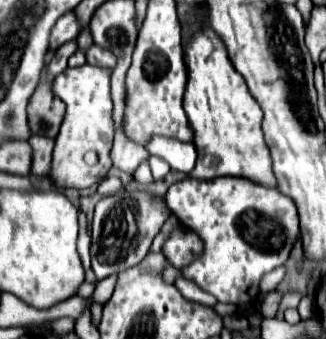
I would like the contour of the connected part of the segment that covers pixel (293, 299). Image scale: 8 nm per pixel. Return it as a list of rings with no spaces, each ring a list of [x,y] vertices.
[[[296,290],[286,292],[286,294],[284,294],[284,298],[282,298],[282,304],[280,304],[280,314],[278,314],[278,318],[282,318],[282,312],[284,312],[288,306],[298,306],[300,298],[302,298],[302,294],[300,294],[300,292],[296,292]]]

